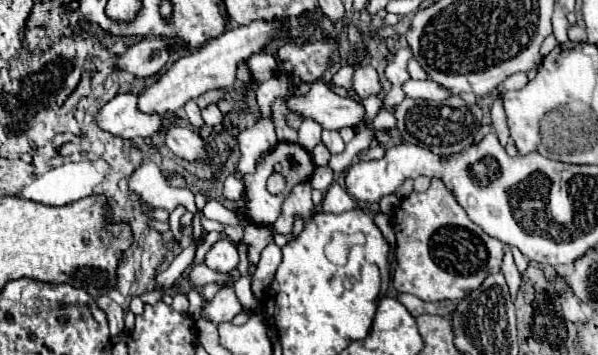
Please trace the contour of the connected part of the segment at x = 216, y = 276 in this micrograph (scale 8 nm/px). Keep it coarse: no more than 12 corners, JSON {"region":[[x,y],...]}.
{"region":[[198,263],[188,273],[190,287],[210,283],[232,287],[230,273],[218,273]]}

